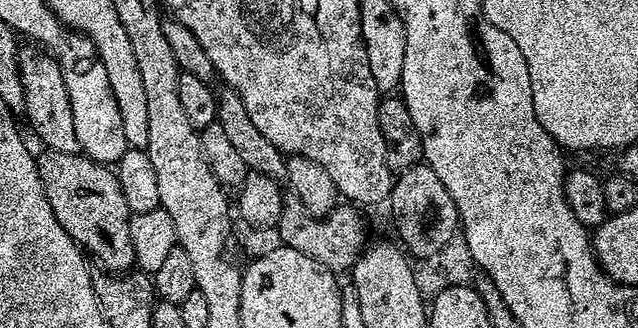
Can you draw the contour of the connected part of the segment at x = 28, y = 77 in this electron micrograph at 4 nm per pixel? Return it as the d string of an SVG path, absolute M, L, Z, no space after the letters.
M25 46L18 52L20 83L24 87L22 114L27 114L27 123L35 130L42 146L49 151L80 154L77 129L73 129L73 109L69 105L69 93L65 89L65 77L61 77L59 62L46 50Z

